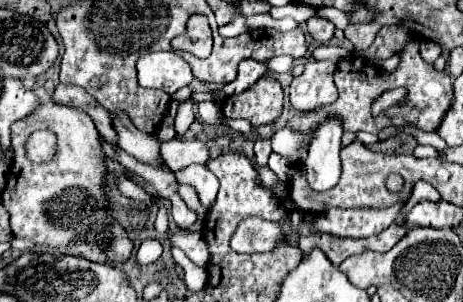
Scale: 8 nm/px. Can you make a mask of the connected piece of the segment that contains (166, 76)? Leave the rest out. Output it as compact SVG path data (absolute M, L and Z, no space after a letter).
M158 51L144 55L138 63L138 83L142 87L160 87L166 93L174 93L194 79L188 63L174 51Z

